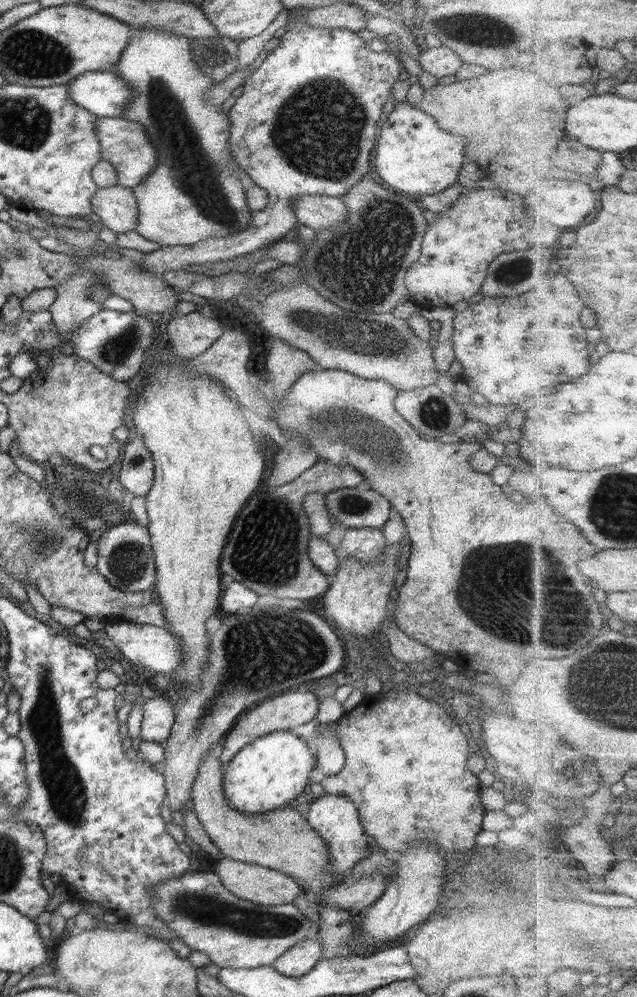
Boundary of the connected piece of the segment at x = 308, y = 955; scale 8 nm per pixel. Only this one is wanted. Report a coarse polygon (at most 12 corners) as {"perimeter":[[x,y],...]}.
{"perimeter":[[303,937],[271,964],[303,976],[322,958],[319,940]]}

